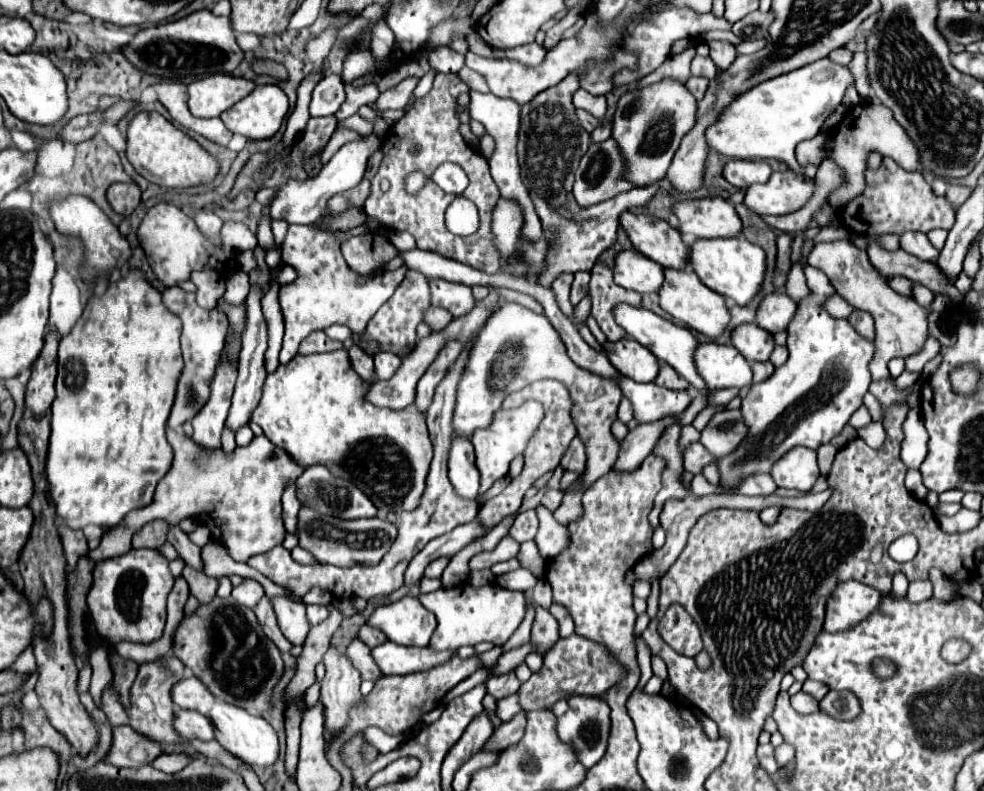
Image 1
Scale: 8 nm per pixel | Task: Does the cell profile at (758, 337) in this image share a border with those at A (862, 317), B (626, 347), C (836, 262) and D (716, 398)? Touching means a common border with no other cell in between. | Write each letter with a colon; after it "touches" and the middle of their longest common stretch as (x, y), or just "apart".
A: apart
B: apart
C: apart
D: apart

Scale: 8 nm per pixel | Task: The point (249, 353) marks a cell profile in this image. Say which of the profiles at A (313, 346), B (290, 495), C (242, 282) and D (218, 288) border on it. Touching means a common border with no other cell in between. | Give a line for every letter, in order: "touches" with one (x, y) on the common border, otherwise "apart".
A: apart
B: apart
C: touches (247, 294)
D: apart

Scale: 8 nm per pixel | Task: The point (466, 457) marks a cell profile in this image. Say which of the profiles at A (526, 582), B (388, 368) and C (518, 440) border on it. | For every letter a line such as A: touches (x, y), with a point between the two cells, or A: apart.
A: apart
B: apart
C: touches (476, 465)

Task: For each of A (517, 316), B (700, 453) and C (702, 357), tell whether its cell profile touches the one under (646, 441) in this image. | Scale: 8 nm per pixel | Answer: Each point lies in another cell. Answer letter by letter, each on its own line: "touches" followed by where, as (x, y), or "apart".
A: touches (617, 455)
B: apart
C: apart

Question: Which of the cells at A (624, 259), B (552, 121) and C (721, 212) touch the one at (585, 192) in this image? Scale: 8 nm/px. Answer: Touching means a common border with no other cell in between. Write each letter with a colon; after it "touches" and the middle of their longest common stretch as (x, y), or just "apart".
A: apart
B: touches (574, 175)
C: apart

